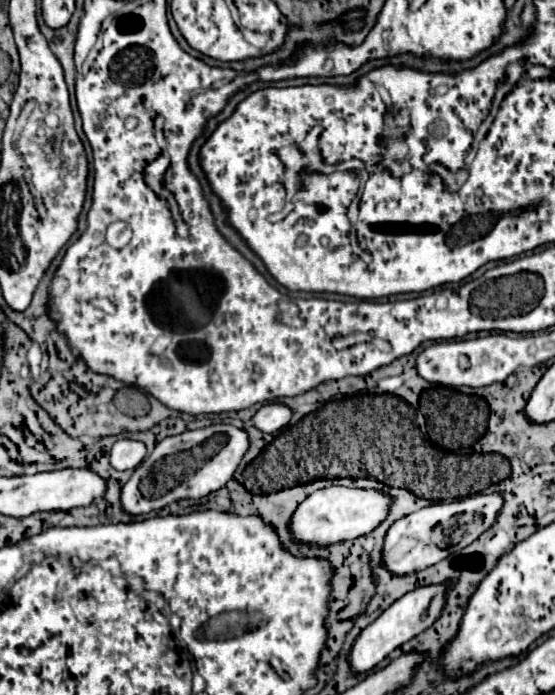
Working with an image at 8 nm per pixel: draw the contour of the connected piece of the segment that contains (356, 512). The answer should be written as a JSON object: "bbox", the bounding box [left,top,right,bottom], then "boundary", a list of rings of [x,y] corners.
{"bbox":[289,487,389,547],"boundary":[[[325,487],[309,495],[293,513],[289,529],[299,545],[307,547],[327,547],[347,539],[357,539],[359,535],[371,533],[385,517],[389,507],[389,497],[373,489],[349,489],[349,487]]]}

